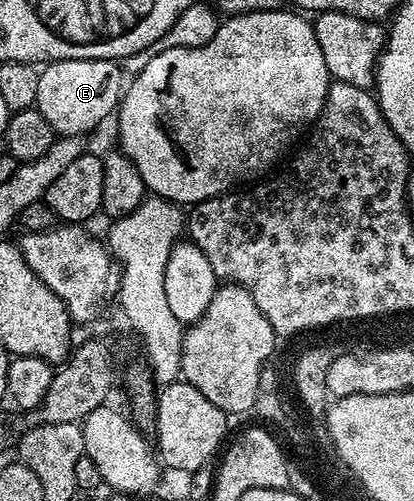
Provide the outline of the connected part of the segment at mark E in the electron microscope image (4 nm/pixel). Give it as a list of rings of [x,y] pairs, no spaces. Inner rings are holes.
[[[59,60],[40,67],[35,109],[51,124],[54,135],[81,138],[116,111],[123,93],[121,70],[114,60]]]

